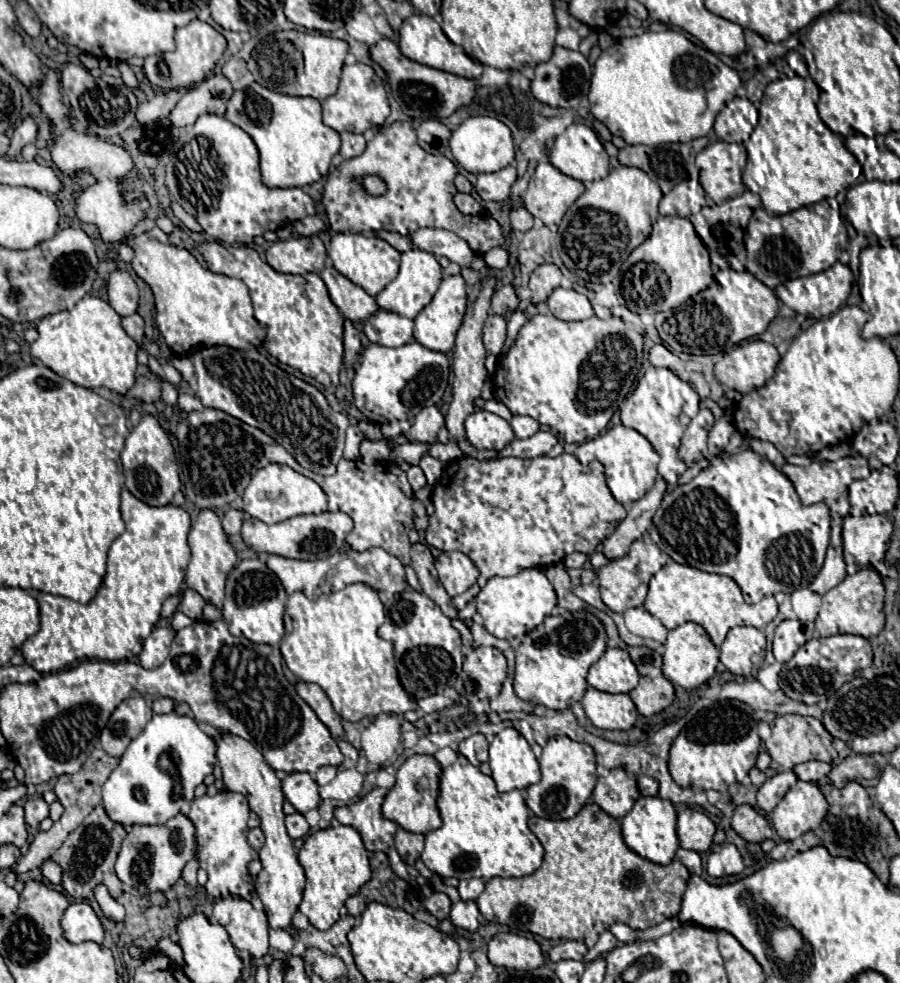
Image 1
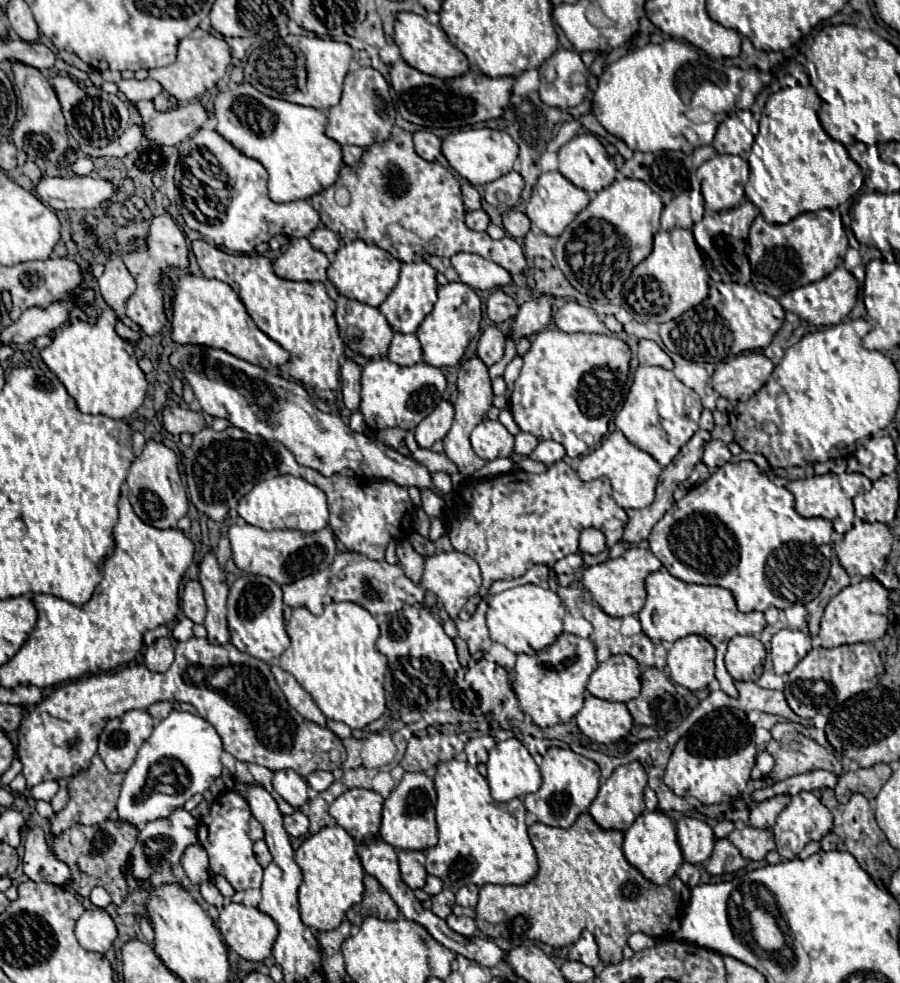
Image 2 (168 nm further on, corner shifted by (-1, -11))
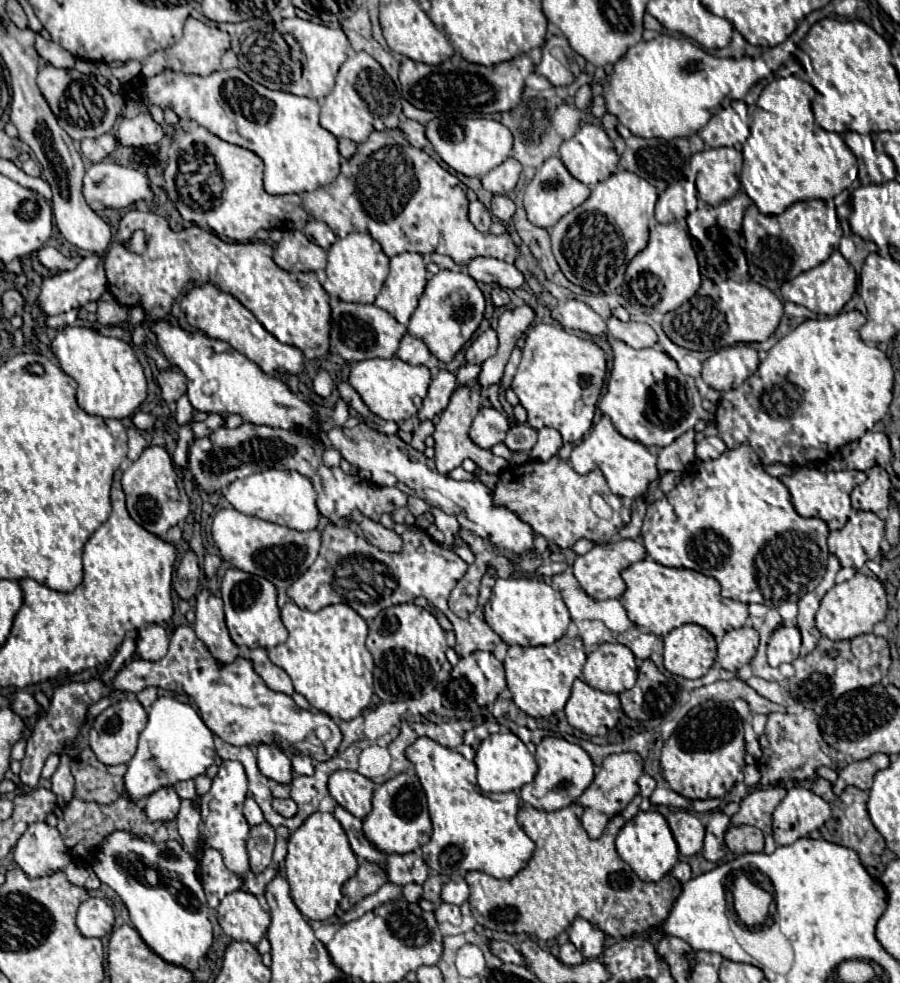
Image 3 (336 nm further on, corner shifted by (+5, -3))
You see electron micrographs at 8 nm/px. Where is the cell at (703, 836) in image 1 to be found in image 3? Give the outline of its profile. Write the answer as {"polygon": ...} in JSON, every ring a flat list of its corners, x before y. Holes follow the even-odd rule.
{"polygon":[[673,810,667,816,667,824,675,836,675,842,679,846,679,852,683,856,693,856,701,852,703,848,703,836,705,836,705,826,689,814,687,810]]}

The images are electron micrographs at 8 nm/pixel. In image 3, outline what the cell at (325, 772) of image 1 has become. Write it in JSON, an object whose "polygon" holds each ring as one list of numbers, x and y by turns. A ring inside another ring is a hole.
{"polygon":[[291,756,291,766,293,766,295,774,311,776,315,772,313,770,313,760,309,756]]}

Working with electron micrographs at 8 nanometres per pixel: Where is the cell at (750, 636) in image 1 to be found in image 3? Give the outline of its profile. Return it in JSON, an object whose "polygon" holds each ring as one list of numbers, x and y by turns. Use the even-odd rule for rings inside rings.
{"polygon":[[743,626,731,630,723,636,717,648,717,662,721,664,721,668,735,672,753,660,757,644,759,644,759,634,755,628]]}

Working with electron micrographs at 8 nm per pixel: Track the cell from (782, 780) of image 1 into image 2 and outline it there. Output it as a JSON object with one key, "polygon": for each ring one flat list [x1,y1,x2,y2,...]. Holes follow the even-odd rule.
{"polygon":[[779,794,779,796,773,796,769,800,763,800,763,802,755,804,751,808,751,816,749,816,751,826,771,830,775,820,777,820,777,816,779,816,779,812,789,804,789,800,791,798,787,794]]}

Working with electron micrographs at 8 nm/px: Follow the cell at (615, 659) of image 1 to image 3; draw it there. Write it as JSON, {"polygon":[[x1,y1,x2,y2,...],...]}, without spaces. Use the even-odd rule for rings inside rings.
{"polygon":[[601,644,587,656,583,680,601,692,619,694,635,686,637,662,623,644]]}

